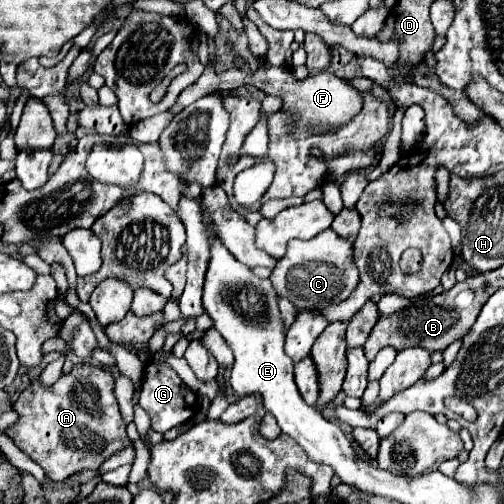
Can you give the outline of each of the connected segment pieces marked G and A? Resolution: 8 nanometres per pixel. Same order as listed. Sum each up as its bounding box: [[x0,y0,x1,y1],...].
[[140,362,194,432],[6,362,130,482]]

